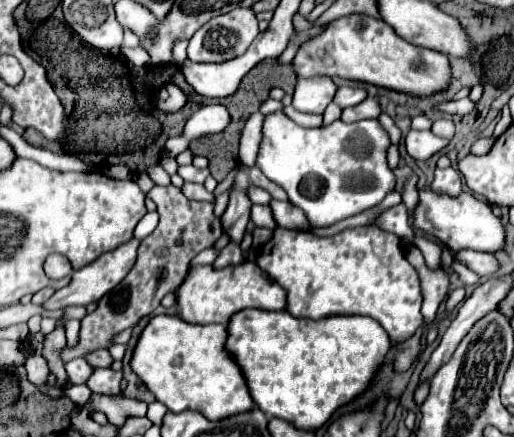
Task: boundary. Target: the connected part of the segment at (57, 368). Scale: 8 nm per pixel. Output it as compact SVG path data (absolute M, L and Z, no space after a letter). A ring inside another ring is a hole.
M57 325L57 327L47 335L47 341L44 343L42 356L45 358L46 362L49 363L51 371L57 375L57 381L59 381L63 387L71 387L72 383L64 369L64 362L59 357L66 343L65 327Z

